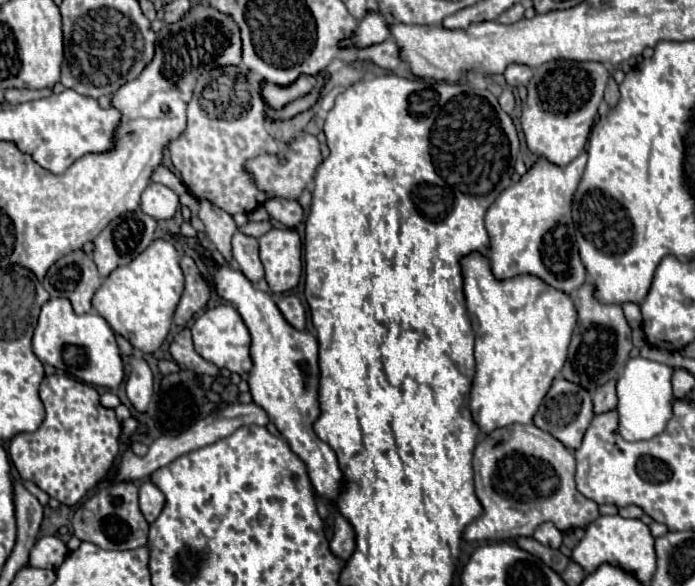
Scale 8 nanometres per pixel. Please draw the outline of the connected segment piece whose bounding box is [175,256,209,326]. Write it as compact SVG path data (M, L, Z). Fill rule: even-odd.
M191 256L181 258L181 270L185 276L185 290L175 310L175 324L185 326L209 300L209 286L203 274L199 272Z

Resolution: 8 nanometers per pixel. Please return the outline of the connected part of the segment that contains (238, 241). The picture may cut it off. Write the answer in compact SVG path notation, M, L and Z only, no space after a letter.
M235 232L235 236L233 236L233 258L241 266L241 272L253 284L257 284L263 278L265 272L263 272L261 260L259 260L259 248L257 248L257 240L255 238L245 236L241 232Z

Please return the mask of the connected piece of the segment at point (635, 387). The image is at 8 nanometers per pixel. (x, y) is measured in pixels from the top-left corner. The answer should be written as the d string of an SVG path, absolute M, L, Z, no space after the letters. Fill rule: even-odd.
M631 358L617 380L617 412L619 412L619 434L627 442L651 440L665 430L667 420L671 418L671 374L673 368L661 362L653 362L647 358Z

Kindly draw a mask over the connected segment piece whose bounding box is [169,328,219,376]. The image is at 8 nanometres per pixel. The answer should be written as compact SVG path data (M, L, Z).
M183 328L171 342L169 346L169 352L173 356L173 360L197 374L209 374L209 376L217 376L219 374L219 368L207 360L203 360L195 348L193 348L193 342L191 342L191 330L189 328Z

